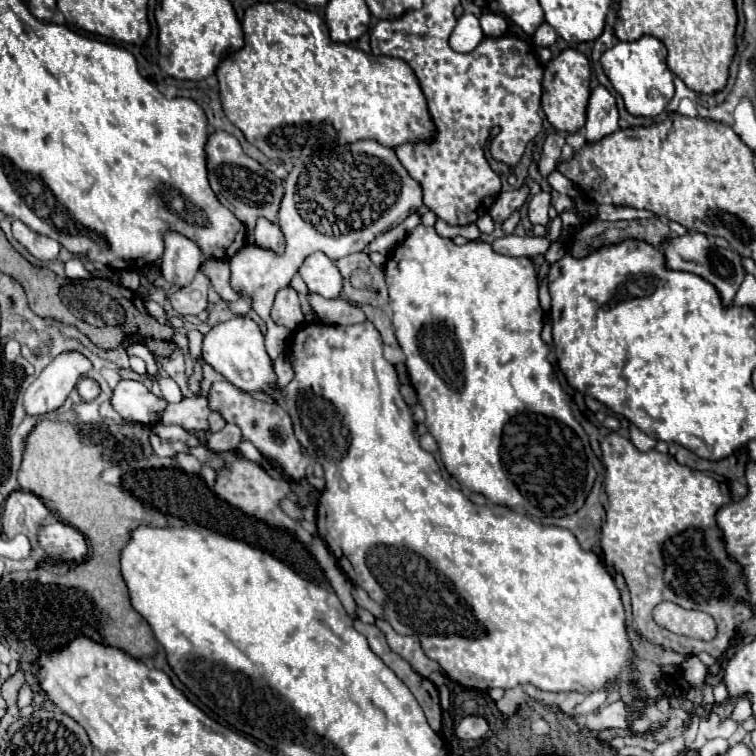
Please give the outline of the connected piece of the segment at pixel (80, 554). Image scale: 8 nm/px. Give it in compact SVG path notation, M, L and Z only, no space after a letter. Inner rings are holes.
M59 520L39 530L39 544L49 558L75 564L83 562L89 552L83 534L77 528Z

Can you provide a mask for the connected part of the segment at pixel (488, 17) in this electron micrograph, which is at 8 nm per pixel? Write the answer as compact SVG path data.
M483 12L479 20L481 20L481 28L487 36L501 36L507 30L505 18L497 12Z

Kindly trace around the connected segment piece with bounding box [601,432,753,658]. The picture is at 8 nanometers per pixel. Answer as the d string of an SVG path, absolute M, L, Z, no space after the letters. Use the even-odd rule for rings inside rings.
M617 432L605 436L601 452L609 504L601 528L603 560L615 572L623 574L629 586L637 630L667 652L689 656L705 650L713 658L719 658L729 646L735 628L753 616L747 606L741 566L725 554L721 532L715 524L715 512L729 502L729 496L721 492L715 478L679 464L671 454L657 450L639 452L627 438L619 438ZM663 600L713 616L719 628L715 640L703 642L659 628L653 622L651 610Z

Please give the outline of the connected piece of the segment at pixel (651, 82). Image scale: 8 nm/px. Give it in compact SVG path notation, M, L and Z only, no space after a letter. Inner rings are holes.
M641 36L639 40L633 42L617 42L613 48L603 52L601 56L603 70L611 80L613 88L621 94L625 108L633 116L657 116L673 98L675 94L673 74L665 58L667 58L667 48L655 36Z

